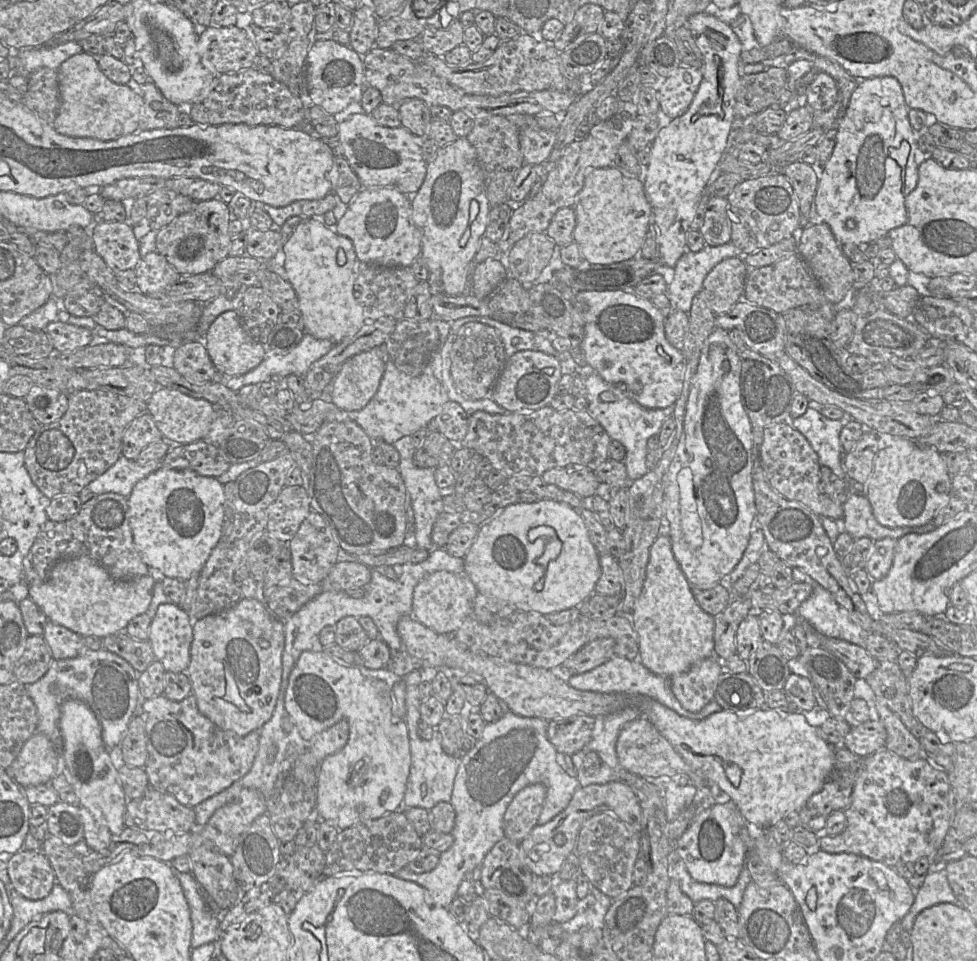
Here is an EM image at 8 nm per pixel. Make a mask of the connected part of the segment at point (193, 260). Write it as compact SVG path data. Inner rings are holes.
M219 198L196 201L192 210L179 215L170 224L158 230L156 251L181 275L211 272L218 262L229 256L232 241L229 223L232 218L228 203Z

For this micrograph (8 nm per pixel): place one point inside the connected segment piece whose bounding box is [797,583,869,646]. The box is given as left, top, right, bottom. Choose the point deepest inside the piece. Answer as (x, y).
(821, 611)

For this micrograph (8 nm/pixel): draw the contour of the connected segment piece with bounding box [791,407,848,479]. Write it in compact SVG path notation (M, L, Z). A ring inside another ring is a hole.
M808 407L802 416L791 419L791 426L807 439L818 456L819 464L828 467L839 479L845 475L842 468L844 453L839 436L847 418L831 420Z

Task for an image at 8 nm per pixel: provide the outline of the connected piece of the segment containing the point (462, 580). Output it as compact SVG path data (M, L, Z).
M433 572L425 576L414 589L412 616L438 634L453 635L472 614L477 594L476 586L465 572Z

